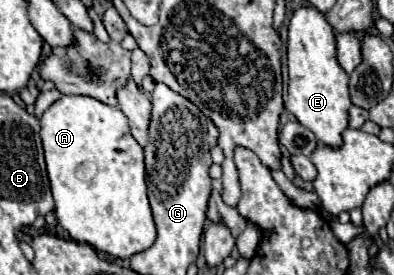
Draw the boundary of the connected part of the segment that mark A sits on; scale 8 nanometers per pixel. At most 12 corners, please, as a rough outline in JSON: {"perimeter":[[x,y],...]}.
{"perimeter":[[64,94],[40,116],[54,212],[114,258],[156,228],[124,112]]}

